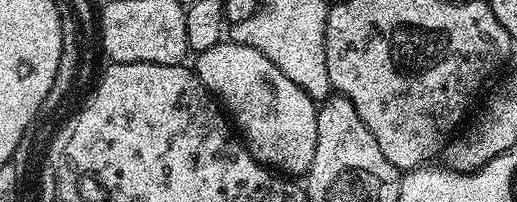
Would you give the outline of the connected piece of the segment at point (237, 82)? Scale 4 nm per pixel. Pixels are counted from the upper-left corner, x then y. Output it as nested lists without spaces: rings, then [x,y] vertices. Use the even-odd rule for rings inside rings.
[[[222,42],[211,46],[211,50],[196,53],[195,60],[197,76],[227,109],[249,153],[260,164],[286,177],[304,177],[315,158],[318,110],[315,100],[313,104],[312,98],[301,89],[304,87],[287,78],[271,58],[250,44]]]

